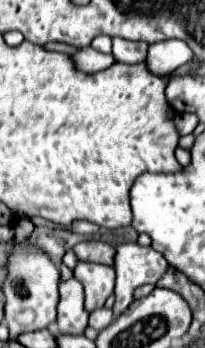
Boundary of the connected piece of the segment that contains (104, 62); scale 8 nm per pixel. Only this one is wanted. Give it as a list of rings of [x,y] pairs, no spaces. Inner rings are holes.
[[[92,47],[80,49],[78,53],[72,55],[72,59],[76,61],[76,67],[80,71],[86,71],[86,73],[94,73],[94,71],[100,71],[100,69],[108,69],[114,63],[118,63],[116,57],[112,57],[112,53],[106,55],[106,53],[100,53],[100,51],[92,49]]]

